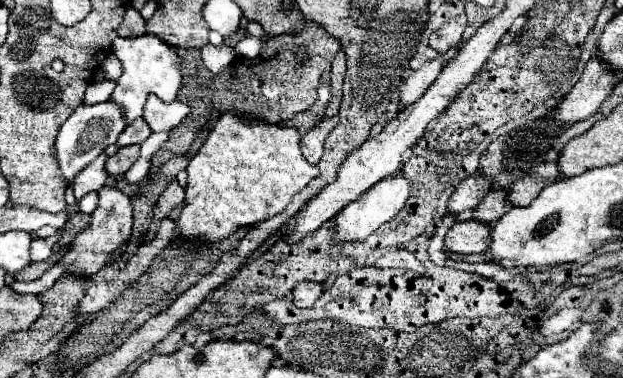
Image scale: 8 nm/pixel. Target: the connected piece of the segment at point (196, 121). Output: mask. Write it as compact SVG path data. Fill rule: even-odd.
M304 19L304 25L302 25L302 33L282 33L282 35L276 35L276 37L270 37L266 41L266 47L264 47L264 53L256 59L244 59L244 57L238 57L234 59L236 63L230 63L222 73L214 75L210 73L204 65L202 65L202 57L200 57L200 49L178 49L178 47L170 47L174 49L182 61L180 61L180 69L182 69L182 89L178 91L178 99L188 103L190 105L190 113L184 117L184 121L174 127L170 131L170 139L166 145L160 147L160 151L154 155L154 161L152 161L152 173L158 171L158 165L166 163L168 159L172 157L184 155L184 151L190 149L192 141L196 139L198 135L198 129L202 129L206 125L206 121L212 117L212 113L226 113L226 109L230 109L230 97L232 95L242 95L244 101L238 101L238 109L240 111L227 111L236 113L237 115L246 115L248 117L264 117L266 121L270 123L280 123L280 121L286 121L286 119L292 119L296 113L302 113L306 109L310 109L316 101L316 91L318 91L318 85L320 85L320 79L322 79L322 73L324 71L330 71L330 65L332 65L332 59L336 57L340 45L338 41L334 41L334 37L330 37L326 33L326 29L322 29L322 25L314 25L312 21L306 21ZM294 49L306 49L306 61L298 67L298 57L294 57ZM246 95L252 95L252 115L248 113L248 103L246 103Z

